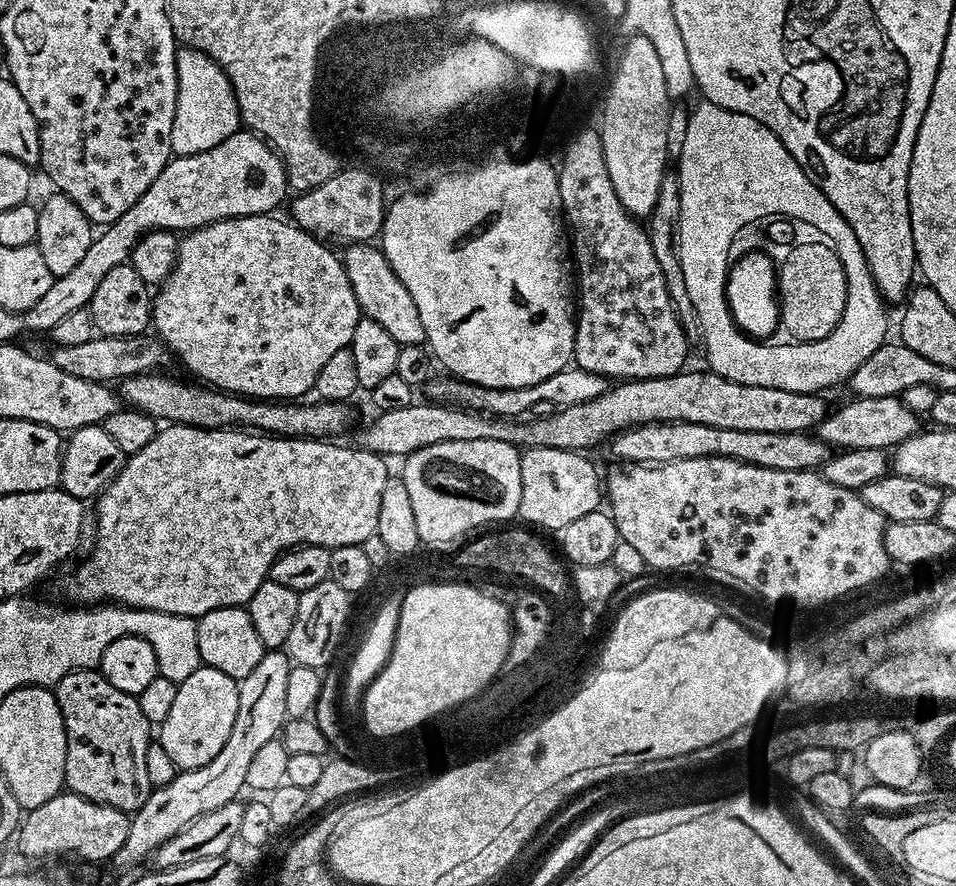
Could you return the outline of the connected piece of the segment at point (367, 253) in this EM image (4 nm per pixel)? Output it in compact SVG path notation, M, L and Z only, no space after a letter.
M352 242L342 252L344 269L350 278L350 286L354 296L358 298L361 313L367 319L378 322L401 346L405 344L424 344L422 318L418 318L418 306L414 306L414 298L410 298L410 290L402 286L398 274L384 257L383 251L372 242Z

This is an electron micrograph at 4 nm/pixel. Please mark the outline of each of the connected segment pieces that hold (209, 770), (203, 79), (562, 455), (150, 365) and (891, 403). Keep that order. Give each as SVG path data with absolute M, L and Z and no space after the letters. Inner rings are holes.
M265 651L262 662L246 674L246 678L238 684L238 714L234 718L234 730L230 730L230 738L222 750L206 766L201 768L185 768L177 771L176 777L168 784L153 787L150 798L130 816L130 834L126 834L126 846L118 850L111 858L113 865L120 868L132 868L139 860L147 861L152 852L162 846L178 830L182 830L194 818L202 814L210 814L210 810L218 810L218 806L226 806L226 802L237 799L246 788L246 769L250 761L258 754L266 742L277 739L289 719L286 708L286 689L289 686L290 672L293 663L288 659L287 651Z
M184 46L177 51L176 69L178 70L178 106L174 110L174 130L170 130L170 146L175 155L189 156L190 154L202 154L202 150L210 150L214 146L218 146L218 142L230 138L230 134L241 131L242 121L240 119L240 107L236 104L236 91L232 89L232 83L228 80L228 75L218 66L218 62L214 62L204 52L198 51L197 48Z
M525 448L520 454L522 498L519 519L536 528L563 530L602 504L602 476L580 450Z
M97 335L90 342L78 346L56 346L51 349L50 359L58 370L74 374L74 378L86 378L101 382L119 382L131 376L143 376L157 371L156 368L166 357L166 349L159 339L151 335L143 336L101 336Z
M858 396L849 399L849 404L844 404L840 409L831 411L824 417L824 421L814 430L815 435L827 442L833 449L847 450L857 448L858 450L895 450L899 444L906 442L911 436L921 431L921 417L910 406L906 406L900 396L887 396L886 398L866 398Z

